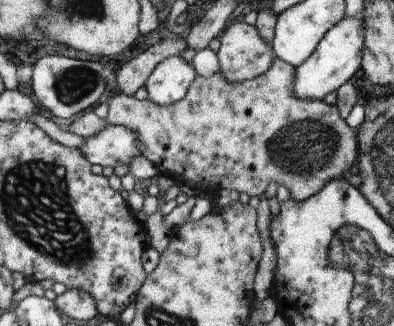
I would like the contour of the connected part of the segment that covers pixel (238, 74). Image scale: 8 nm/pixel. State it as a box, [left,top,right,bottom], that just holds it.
[219,21,275,81]

